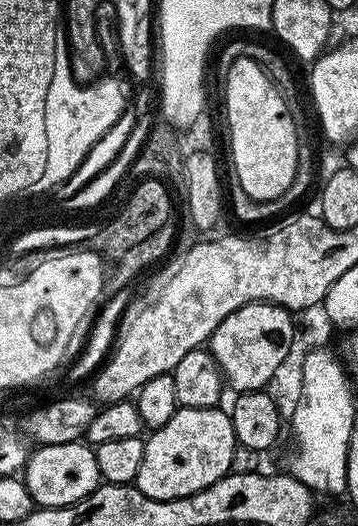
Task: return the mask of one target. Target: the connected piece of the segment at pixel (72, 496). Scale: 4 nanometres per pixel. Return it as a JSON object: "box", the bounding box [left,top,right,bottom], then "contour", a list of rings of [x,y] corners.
{"box":[24,441,100,509],"contour":[[[82,441],[60,443],[59,445],[38,445],[27,456],[24,480],[32,495],[35,506],[55,509],[65,505],[75,505],[100,484],[96,455],[89,444]]]}

